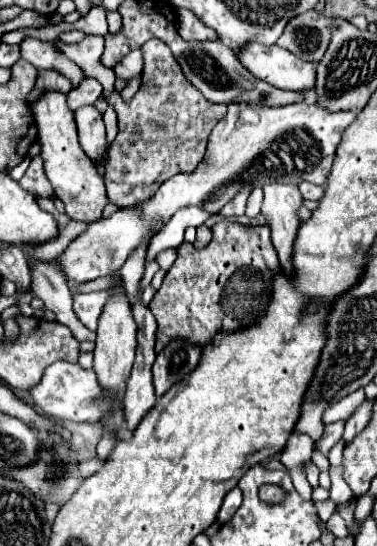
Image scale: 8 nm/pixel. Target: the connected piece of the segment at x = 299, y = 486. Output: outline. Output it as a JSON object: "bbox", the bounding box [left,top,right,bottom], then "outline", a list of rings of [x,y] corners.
{"bbox":[279,433,314,501],"outline":[[[293,433],[293,435],[289,437],[289,441],[287,441],[287,447],[285,447],[283,453],[279,455],[279,461],[281,461],[283,465],[287,465],[287,469],[289,469],[289,475],[291,475],[291,479],[293,479],[293,485],[295,485],[297,493],[299,493],[303,499],[307,499],[307,501],[311,501],[311,487],[309,487],[307,481],[305,481],[305,473],[303,473],[303,469],[301,469],[301,463],[305,463],[305,461],[311,459],[313,445],[314,442],[308,435]]]}

